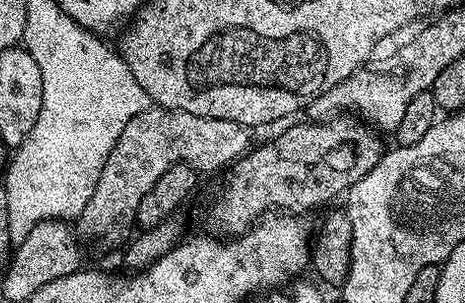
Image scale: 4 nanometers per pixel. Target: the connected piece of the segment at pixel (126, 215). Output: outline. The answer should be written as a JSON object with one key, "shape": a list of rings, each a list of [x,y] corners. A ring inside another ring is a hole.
{"shape":[[[149,105],[147,110],[138,112],[138,116],[134,116],[126,128],[122,128],[122,136],[118,136],[102,168],[102,176],[98,176],[98,184],[94,184],[94,196],[90,196],[86,208],[82,208],[80,213],[79,237],[97,238],[100,242],[119,247],[133,233],[136,209],[142,196],[146,196],[146,192],[158,184],[158,176],[162,176],[162,172],[174,164],[185,162],[201,175],[219,175],[248,153],[248,134],[249,127],[230,120],[194,116],[194,112]]]}

